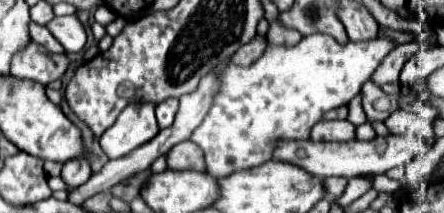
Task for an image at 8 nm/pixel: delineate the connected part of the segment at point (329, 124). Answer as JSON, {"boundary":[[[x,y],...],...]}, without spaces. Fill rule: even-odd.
{"boundary":[[[319,121],[311,129],[313,141],[349,141],[355,137],[355,125],[349,121]]]}

